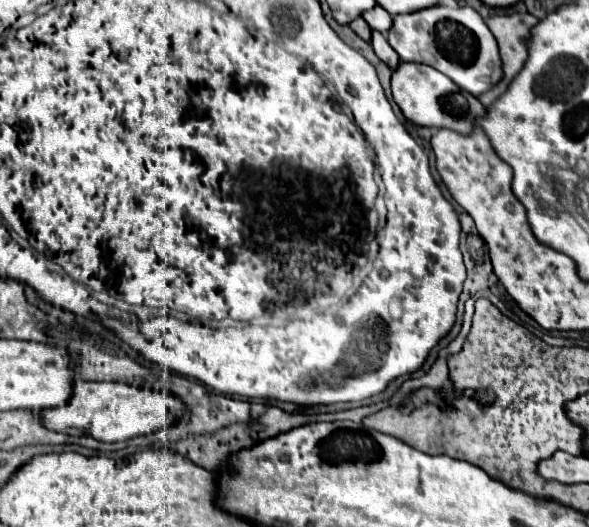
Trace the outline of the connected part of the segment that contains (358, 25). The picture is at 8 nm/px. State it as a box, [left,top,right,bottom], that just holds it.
[350,17,372,41]

